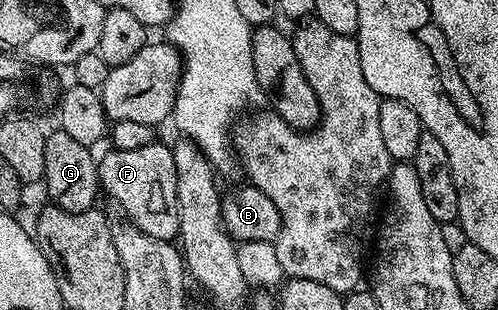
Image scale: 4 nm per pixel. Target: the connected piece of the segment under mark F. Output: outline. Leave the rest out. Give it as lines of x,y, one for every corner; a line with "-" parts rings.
152,140
146,147
138,147
135,151
122,151
109,148
108,154
98,161
100,170
100,188
105,194
109,193
120,204
125,218
133,221
146,235
154,235
154,239
172,241
178,234
178,183
174,171
174,155
166,144
159,145
159,140

